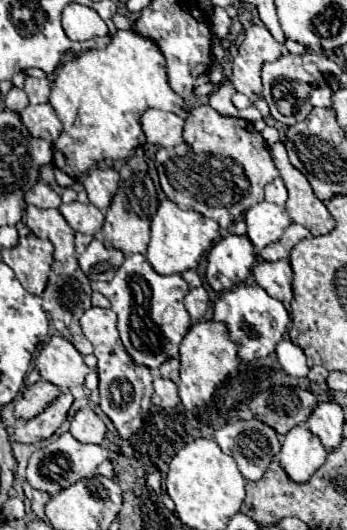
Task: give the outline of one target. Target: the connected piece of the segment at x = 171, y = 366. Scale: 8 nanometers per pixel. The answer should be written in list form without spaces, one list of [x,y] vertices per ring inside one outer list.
[[[172,357],[170,361],[164,361],[164,363],[158,367],[158,371],[160,371],[160,375],[162,375],[164,379],[172,379],[174,383],[178,383],[178,379],[180,379],[180,375],[178,375],[178,367],[180,367],[178,359]]]

